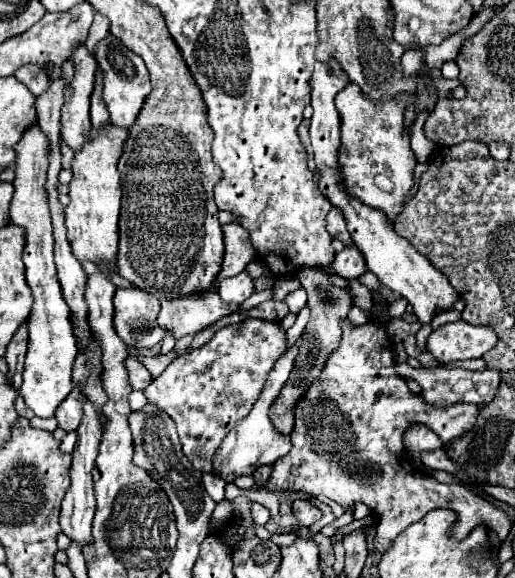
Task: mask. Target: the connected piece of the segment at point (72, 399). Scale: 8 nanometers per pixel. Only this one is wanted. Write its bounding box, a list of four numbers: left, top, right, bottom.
[56,385,86,431]

